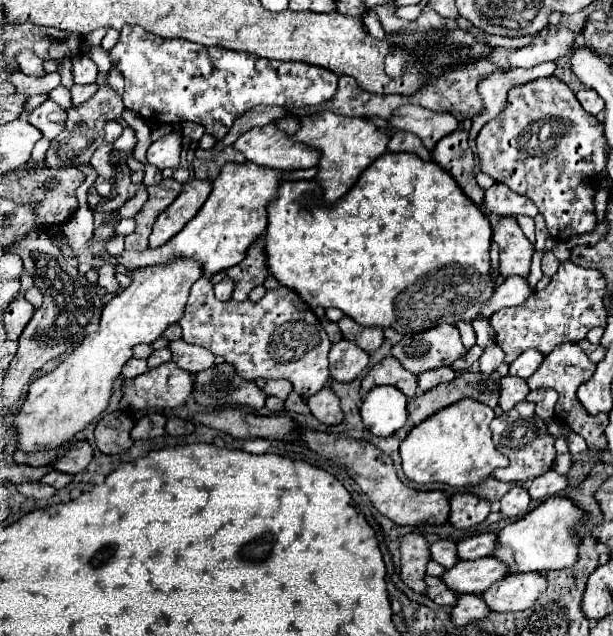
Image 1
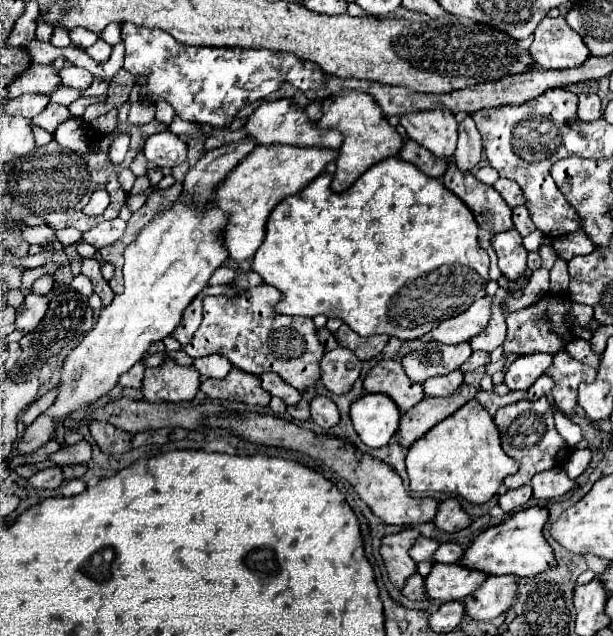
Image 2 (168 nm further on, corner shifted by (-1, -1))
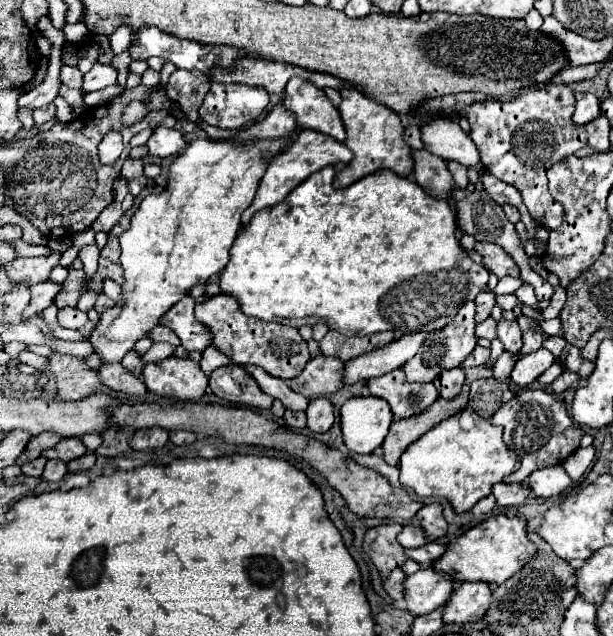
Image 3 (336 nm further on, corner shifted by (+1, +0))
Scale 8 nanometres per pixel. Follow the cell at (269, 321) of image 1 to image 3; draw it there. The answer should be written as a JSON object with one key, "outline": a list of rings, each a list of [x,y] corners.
{"outline":[[[214,295],[204,303],[196,305],[196,319],[202,321],[212,333],[212,345],[228,355],[234,363],[240,365],[258,365],[272,377],[292,379],[296,377],[310,359],[308,345],[300,337],[298,329],[286,327],[280,323],[264,323],[262,319],[246,317],[238,301],[230,295]]]}

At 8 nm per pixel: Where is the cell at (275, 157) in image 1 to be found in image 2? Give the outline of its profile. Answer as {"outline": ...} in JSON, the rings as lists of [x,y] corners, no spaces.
{"outline":[[[288,98],[276,102],[262,102],[248,118],[248,122],[242,126],[242,130],[246,132],[246,138],[254,138],[258,146],[288,144],[296,148],[330,148],[330,150],[338,150],[342,146],[342,136],[338,134],[338,130],[316,128],[314,122],[310,122],[302,110],[296,110],[292,100]]]}

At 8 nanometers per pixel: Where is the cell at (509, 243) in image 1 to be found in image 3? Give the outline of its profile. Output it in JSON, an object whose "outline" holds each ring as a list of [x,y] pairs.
{"outline":[[[476,243],[474,251],[480,253],[482,263],[486,265],[486,269],[492,271],[498,279],[502,279],[506,275],[520,277],[520,271],[518,271],[514,259],[508,257],[508,253],[502,247],[498,247],[494,243]]]}

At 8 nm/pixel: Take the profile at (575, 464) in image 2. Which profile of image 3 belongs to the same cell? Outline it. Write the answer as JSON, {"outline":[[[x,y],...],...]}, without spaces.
{"outline":[[[580,447],[578,451],[574,451],[574,453],[562,463],[562,467],[564,467],[566,473],[572,477],[572,481],[578,481],[578,479],[588,471],[592,459],[594,459],[594,447],[586,447],[586,449]]]}

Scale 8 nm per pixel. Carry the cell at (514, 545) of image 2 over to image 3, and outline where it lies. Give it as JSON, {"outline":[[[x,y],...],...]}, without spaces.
{"outline":[[[494,515],[460,537],[452,539],[442,557],[432,563],[434,571],[444,571],[452,581],[484,581],[500,585],[516,571],[520,571],[536,553],[536,545],[526,537],[526,521],[524,517],[508,517],[508,515]]]}

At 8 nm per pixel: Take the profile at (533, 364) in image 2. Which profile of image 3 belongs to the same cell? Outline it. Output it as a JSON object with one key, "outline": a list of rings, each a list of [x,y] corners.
{"outline":[[[544,347],[534,351],[534,353],[522,355],[520,361],[512,369],[512,381],[518,387],[526,387],[534,379],[538,379],[552,363],[554,363],[554,355],[548,349],[544,349]]]}

